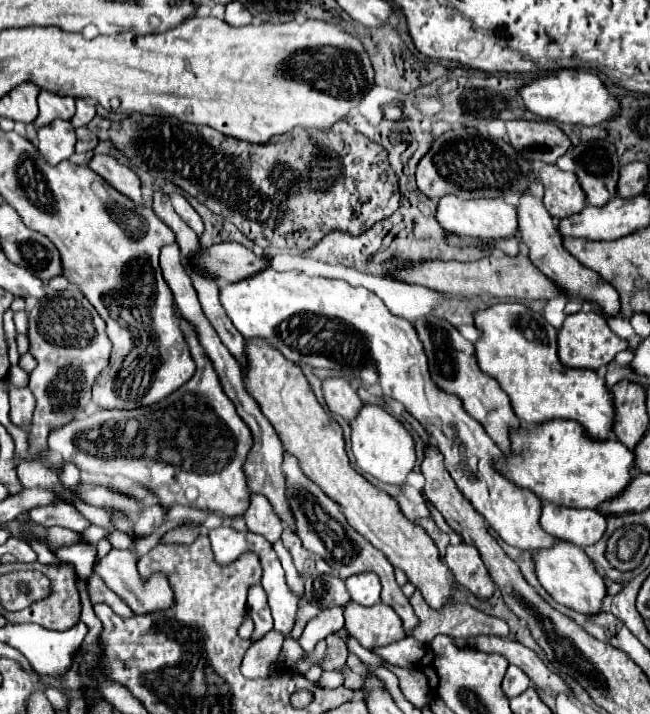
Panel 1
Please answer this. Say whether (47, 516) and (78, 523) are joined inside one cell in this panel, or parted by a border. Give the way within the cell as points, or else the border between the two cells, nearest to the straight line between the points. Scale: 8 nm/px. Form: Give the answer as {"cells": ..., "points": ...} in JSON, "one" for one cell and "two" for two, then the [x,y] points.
{"cells":"one","points":[[63,514]]}

